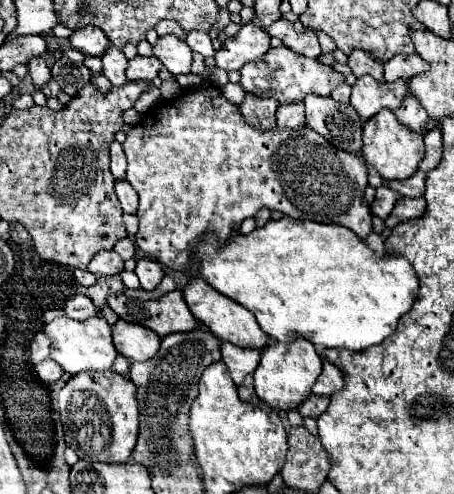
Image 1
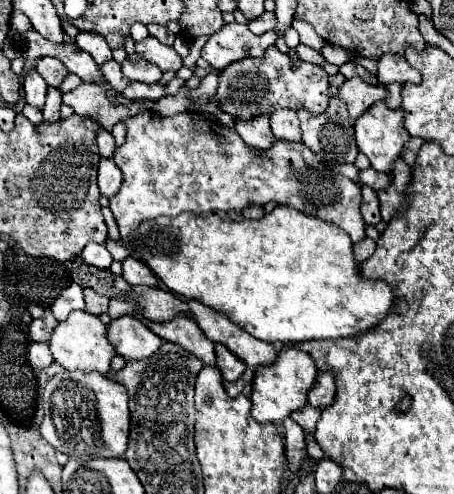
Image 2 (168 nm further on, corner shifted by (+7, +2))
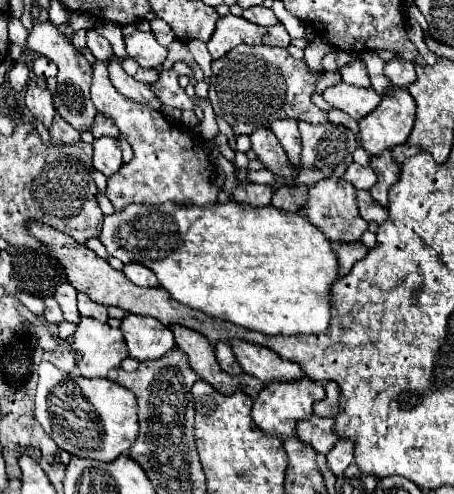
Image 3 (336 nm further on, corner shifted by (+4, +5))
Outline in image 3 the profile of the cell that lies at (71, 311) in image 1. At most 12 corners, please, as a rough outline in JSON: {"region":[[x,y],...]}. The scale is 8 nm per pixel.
{"region":[[71,284],[55,290],[55,300],[67,322],[79,324],[77,290]]}

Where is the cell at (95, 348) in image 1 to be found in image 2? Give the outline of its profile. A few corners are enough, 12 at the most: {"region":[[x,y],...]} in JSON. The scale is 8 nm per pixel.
{"region":[[72,311],[48,345],[68,371],[110,371],[116,355],[98,315]]}

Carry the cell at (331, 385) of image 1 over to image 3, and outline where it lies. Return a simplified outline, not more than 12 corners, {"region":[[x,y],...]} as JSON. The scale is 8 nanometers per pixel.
{"region":[[327,382],[325,398],[315,404],[319,418],[339,414],[339,386]]}

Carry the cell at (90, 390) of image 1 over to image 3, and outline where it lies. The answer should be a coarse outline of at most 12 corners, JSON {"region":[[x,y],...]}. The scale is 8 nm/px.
{"region":[[39,364],[35,420],[79,458],[137,440],[137,400]]}

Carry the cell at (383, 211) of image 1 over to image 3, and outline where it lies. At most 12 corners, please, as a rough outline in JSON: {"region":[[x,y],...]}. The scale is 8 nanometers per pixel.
{"region":[[367,190],[357,192],[359,214],[367,222],[383,224],[389,216]]}

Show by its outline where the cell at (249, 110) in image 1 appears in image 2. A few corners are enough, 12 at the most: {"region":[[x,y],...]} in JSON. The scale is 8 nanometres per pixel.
{"region":[[268,115],[236,119],[236,133],[258,149],[268,149],[274,133]]}

